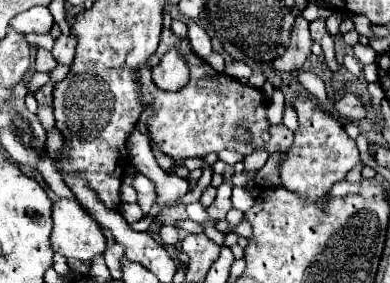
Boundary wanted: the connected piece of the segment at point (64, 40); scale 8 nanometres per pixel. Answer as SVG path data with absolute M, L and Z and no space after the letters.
M64 33L56 39L52 55L56 57L58 63L72 63L74 59L74 49L76 49L76 35L72 33Z

